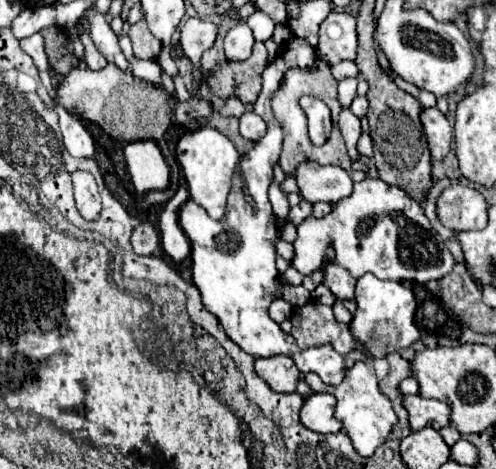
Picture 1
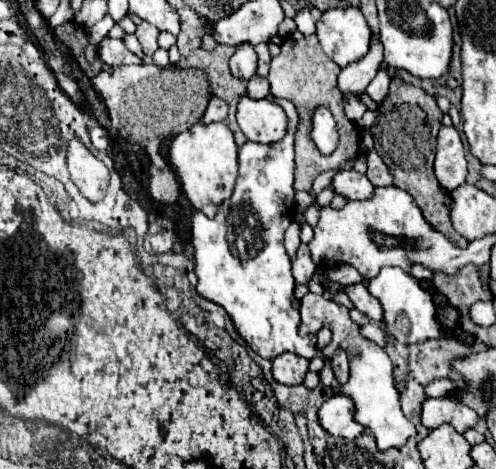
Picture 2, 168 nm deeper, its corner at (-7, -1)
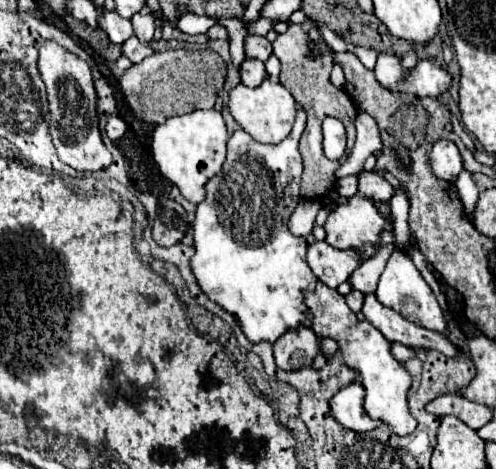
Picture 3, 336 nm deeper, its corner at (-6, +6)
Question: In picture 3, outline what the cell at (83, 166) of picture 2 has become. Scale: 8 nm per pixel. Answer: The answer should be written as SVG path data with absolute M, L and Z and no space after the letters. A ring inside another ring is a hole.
M46 41L40 47L38 59L40 75L48 89L48 107L50 107L50 135L58 157L62 163L74 167L80 173L96 173L106 169L112 163L110 151L104 147L98 131L98 113L96 113L96 91L92 85L90 67L86 61L64 51L60 45Z

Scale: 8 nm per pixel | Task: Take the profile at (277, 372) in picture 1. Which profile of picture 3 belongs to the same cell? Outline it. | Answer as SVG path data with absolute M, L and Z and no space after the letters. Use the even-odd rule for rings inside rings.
M306 327L290 329L274 343L276 365L284 371L298 371L310 367L316 355L318 355L318 337L314 335L312 329Z

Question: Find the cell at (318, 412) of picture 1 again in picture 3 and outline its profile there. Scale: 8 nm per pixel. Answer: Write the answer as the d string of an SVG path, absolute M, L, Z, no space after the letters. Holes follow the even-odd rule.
M354 381L352 385L340 389L332 399L330 399L330 413L332 417L346 429L352 429L356 433L366 433L376 429L382 421L370 419L362 411L362 397L364 389L362 383Z

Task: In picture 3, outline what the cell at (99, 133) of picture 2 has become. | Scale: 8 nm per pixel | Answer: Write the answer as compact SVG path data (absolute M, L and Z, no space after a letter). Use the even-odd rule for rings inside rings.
M110 115L108 121L106 121L106 135L108 135L108 139L116 141L116 139L120 139L124 135L124 131L126 131L126 123L120 117Z

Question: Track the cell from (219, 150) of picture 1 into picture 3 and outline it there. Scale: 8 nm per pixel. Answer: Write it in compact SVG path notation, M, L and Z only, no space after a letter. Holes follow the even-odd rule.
M192 111L188 115L170 117L164 125L154 127L152 157L160 167L160 173L170 179L190 203L202 203L206 199L206 183L222 171L226 143L226 123L218 111Z

